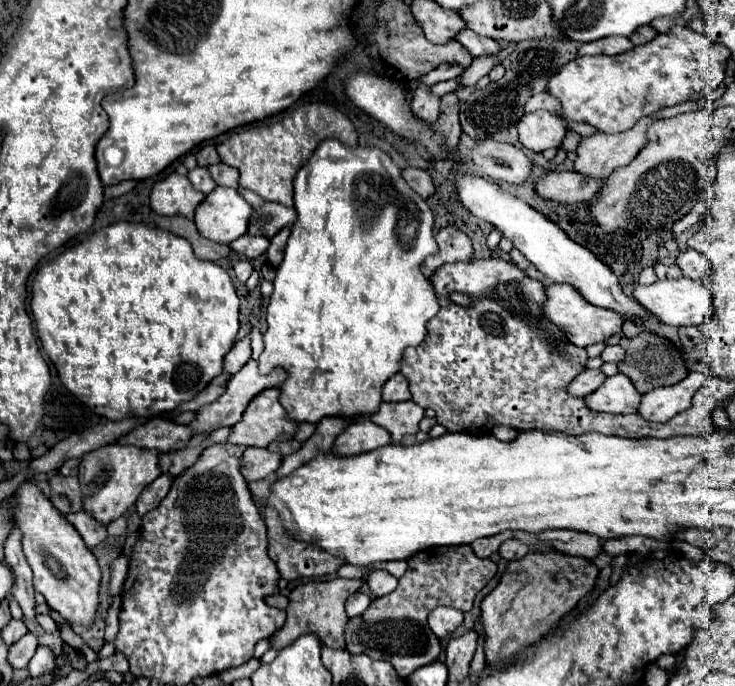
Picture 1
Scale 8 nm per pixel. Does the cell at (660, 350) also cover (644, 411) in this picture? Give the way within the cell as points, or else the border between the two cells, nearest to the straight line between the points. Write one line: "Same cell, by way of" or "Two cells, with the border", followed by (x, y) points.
Two cells, with the border (642, 395), (650, 392), (653, 388), (678, 384), (689, 373)

